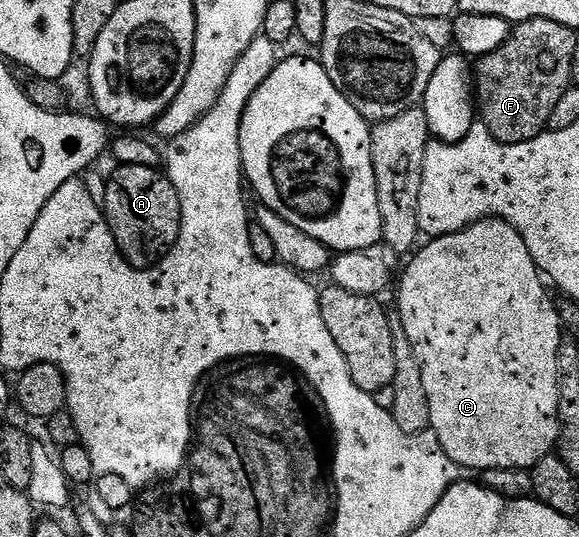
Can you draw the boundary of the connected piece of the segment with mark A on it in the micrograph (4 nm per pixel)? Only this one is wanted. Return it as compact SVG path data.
M116 165L114 169L103 198L101 194L103 212L107 215L107 223L124 260L133 268L148 270L150 266L156 266L165 255L171 253L173 244L177 244L177 236L181 232L181 200L177 196L177 188L173 188L166 173L156 168Z

